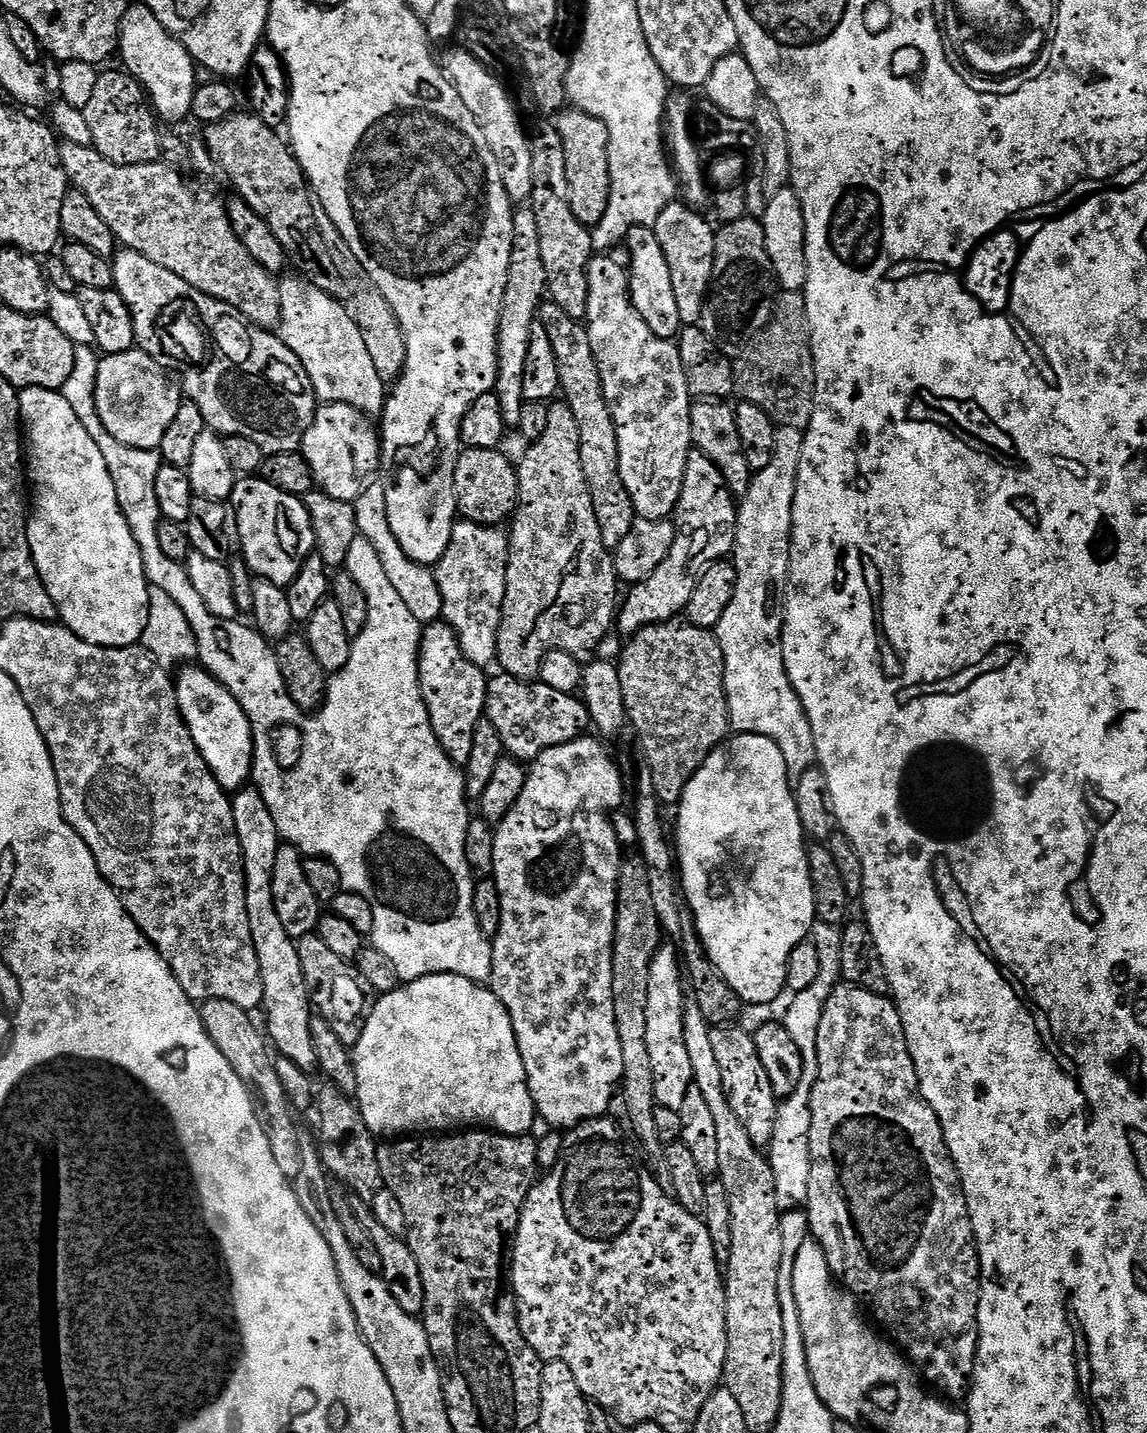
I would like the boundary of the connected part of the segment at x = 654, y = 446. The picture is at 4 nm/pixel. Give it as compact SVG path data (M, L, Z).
M608 254L593 255L588 266L589 306L586 327L590 334L590 350L598 362L598 374L604 397L612 415L618 438L620 477L632 499L637 517L667 520L680 507L682 482L686 474L689 452L693 451L690 430L690 410L694 397L688 393L686 374L682 366L679 347L672 340L664 340L646 322L632 305L630 272Z

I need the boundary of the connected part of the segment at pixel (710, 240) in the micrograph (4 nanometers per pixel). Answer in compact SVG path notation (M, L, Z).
M673 202L664 207L662 214L658 214L658 222L654 226L658 246L662 246L662 254L666 254L666 266L670 266L670 283L674 285L678 318L684 326L699 325L704 299L712 286L716 228L713 221L708 221L700 212L703 211L687 202Z

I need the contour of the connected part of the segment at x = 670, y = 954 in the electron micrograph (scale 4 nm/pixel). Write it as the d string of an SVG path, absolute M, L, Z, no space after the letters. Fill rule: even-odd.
M661 946L650 962L650 986L646 990L646 1046L650 1049L650 1066L654 1066L657 1105L679 1112L687 1088L693 1085L692 1063L684 1033L686 980L682 975L682 960L675 947L668 947L672 946Z

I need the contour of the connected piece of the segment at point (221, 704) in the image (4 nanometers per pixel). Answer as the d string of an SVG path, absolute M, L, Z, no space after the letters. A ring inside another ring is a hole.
M203 666L181 667L175 673L174 683L190 738L194 738L194 746L198 746L202 758L206 758L206 766L210 766L216 781L229 794L245 787L252 778L254 742L250 722L234 694L230 694L230 690L226 690L226 686L215 680Z

